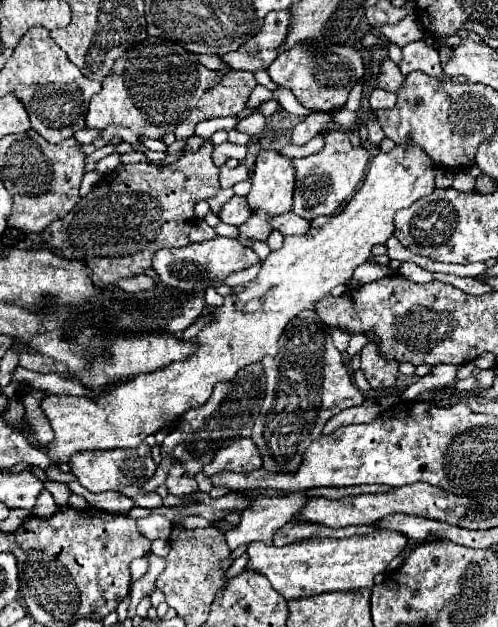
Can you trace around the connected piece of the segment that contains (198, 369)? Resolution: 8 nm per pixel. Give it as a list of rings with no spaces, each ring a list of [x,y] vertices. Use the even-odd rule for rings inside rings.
[[[395,146],[391,152],[379,152],[367,168],[367,174],[361,182],[361,186],[355,190],[353,198],[347,202],[347,206],[331,218],[329,224],[317,230],[309,230],[309,234],[301,236],[285,236],[283,248],[277,252],[271,252],[267,260],[261,264],[261,272],[255,280],[233,288],[233,294],[225,298],[223,306],[215,308],[215,324],[209,328],[203,328],[197,334],[199,350],[191,354],[183,362],[175,362],[173,366],[167,366],[165,370],[157,370],[153,374],[141,374],[127,384],[119,386],[117,390],[109,392],[109,396],[103,396],[99,400],[89,400],[81,396],[55,396],[49,394],[41,400],[41,410],[47,416],[55,438],[51,444],[41,446],[41,450],[51,458],[51,464],[67,464],[71,456],[85,450],[115,450],[115,448],[137,448],[147,436],[163,430],[177,418],[181,418],[189,408],[197,408],[205,404],[209,394],[213,392],[213,386],[217,382],[227,382],[235,378],[235,374],[255,362],[261,362],[263,356],[275,356],[277,354],[277,340],[281,332],[285,330],[285,324],[289,324],[291,318],[301,314],[303,310],[315,310],[315,304],[329,296],[329,292],[339,286],[347,284],[353,270],[369,260],[371,248],[375,244],[385,244],[387,238],[393,234],[393,216],[401,208],[409,208],[415,200],[421,196],[427,196],[435,190],[435,172],[433,160],[427,158],[427,154],[419,148],[401,148]]]

